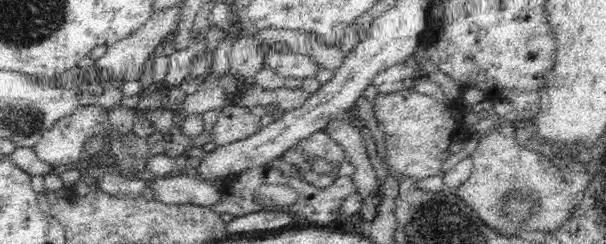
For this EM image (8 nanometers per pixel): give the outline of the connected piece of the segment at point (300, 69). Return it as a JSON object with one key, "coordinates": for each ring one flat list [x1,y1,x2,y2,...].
{"coordinates":[[268,52,263,55,262,64,269,67,275,74,287,78,314,78,317,75,318,64,307,58,306,54,286,52]]}

